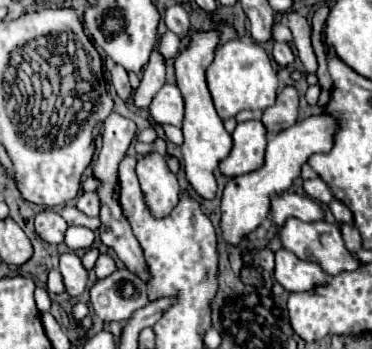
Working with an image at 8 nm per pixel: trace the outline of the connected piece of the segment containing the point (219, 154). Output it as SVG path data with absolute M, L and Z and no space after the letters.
M207 30L207 32L197 32L191 36L189 48L185 48L177 58L175 58L175 76L177 76L177 86L185 98L185 118L183 118L183 144L181 144L181 154L183 154L183 172L189 182L189 188L205 198L213 200L217 194L217 178L215 172L219 168L219 162L229 156L233 144L231 144L231 134L223 128L223 120L217 116L211 92L205 82L205 70L213 62L213 54L217 48L217 30Z

